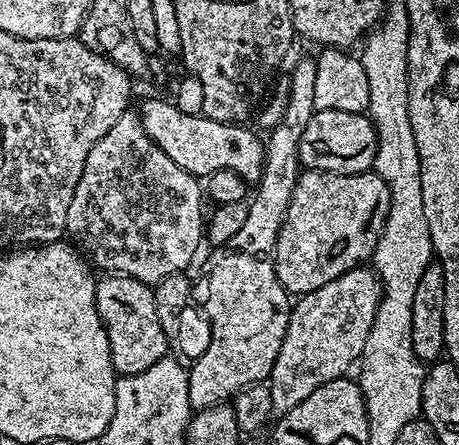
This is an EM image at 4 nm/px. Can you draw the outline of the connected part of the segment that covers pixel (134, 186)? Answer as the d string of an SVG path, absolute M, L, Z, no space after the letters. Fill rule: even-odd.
M121 119L114 123L114 127L110 127L110 131L94 143L86 159L82 179L78 179L76 184L74 199L70 199L66 233L97 266L100 264L102 268L108 269L104 271L133 277L152 287L166 275L187 270L200 245L200 239L202 243L202 185L192 174L178 167L170 155L153 144L141 132L135 120L128 120Z

